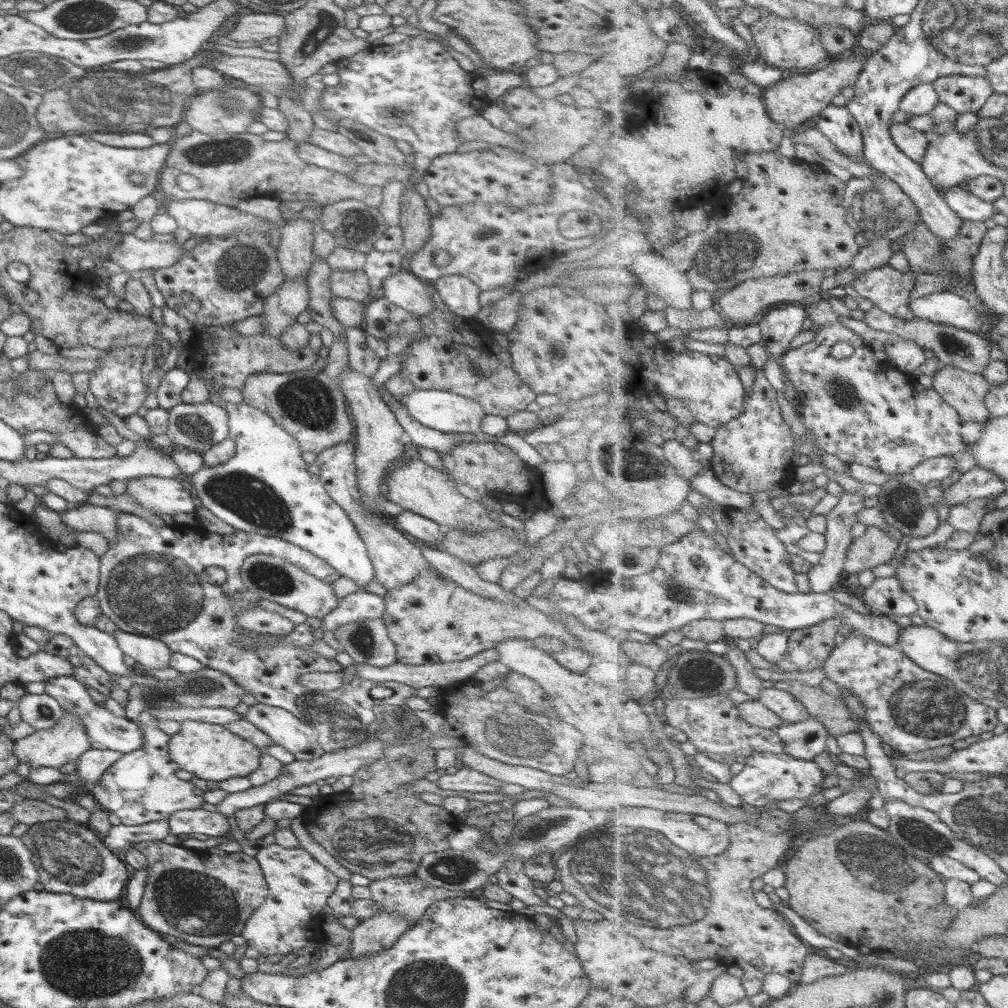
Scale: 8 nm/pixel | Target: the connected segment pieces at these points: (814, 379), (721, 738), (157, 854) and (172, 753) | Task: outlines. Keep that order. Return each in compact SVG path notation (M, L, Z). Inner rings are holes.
M827 299L815 301L805 309L812 318L815 338L805 346L789 349L784 354L783 370L801 394L801 422L815 433L819 449L835 455L846 464L858 462L887 474L905 475L930 458L967 453L983 437L985 424L965 422L937 391L924 388L913 376L900 372L889 362L879 362L874 350L861 336L840 321L840 316L833 311ZM843 341L851 343L855 352L853 356L839 360L833 357L832 346Z
M726 693L705 698L672 698L665 700L665 715L671 726L683 731L698 752L711 760L722 762L725 766L735 764L742 756L746 758L755 753L785 753L783 739L775 729L753 726L743 720L738 704Z
M159 840L139 842L133 847L141 852L147 862L147 879L141 903L135 910L139 921L149 930L161 935L168 934L175 939L207 948L217 948L231 936L239 935L245 920L265 903L268 889L252 851L233 852L225 857L186 850L181 845L170 846Z
M187 719L167 741L169 758L178 768L207 782L219 782L232 776L247 776L258 765L261 750L251 741L235 736L223 725Z

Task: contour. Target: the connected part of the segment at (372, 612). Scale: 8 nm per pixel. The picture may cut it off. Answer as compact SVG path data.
M359 589L339 599L338 605L321 619L319 629L321 632L329 632L356 620L379 618L383 609L384 602L381 596Z

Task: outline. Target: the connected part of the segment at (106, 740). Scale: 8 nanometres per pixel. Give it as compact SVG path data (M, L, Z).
M58 676L47 679L44 682L44 693L52 696L64 711L71 711L80 718L91 749L114 750L122 755L141 748L144 736L137 724L125 717L115 717L103 706L100 707L93 703L85 691L85 687L77 682L73 676Z

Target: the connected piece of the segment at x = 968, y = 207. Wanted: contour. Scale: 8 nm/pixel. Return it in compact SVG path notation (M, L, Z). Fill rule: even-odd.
M955 185L942 190L942 197L947 204L964 220L984 221L997 213L991 202L985 202L971 191Z

